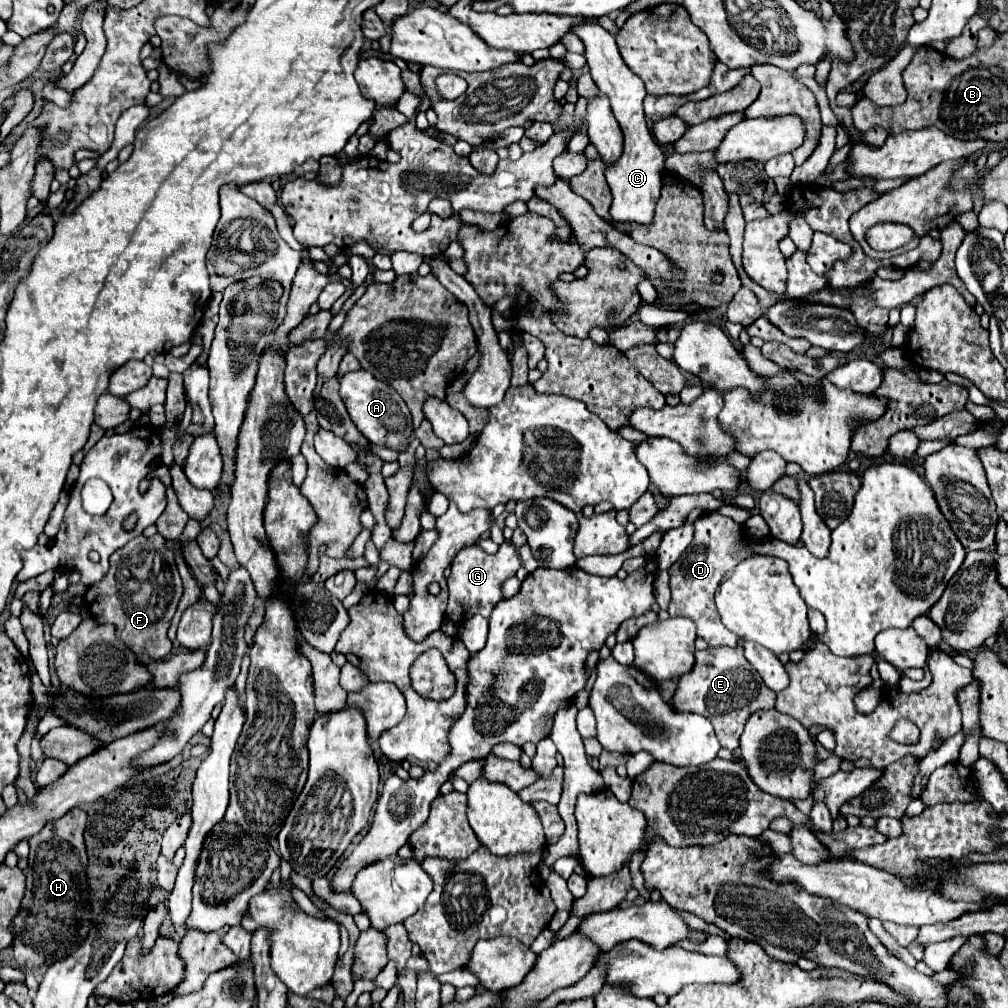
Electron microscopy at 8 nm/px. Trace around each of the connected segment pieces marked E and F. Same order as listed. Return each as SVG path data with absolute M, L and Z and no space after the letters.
M743 645L737 647L711 647L695 653L695 665L689 673L681 675L673 703L677 711L697 713L707 717L725 749L737 749L745 721L759 709L775 707L775 691L771 691L753 665L743 657Z
M163 535L135 537L125 547L111 555L111 569L103 581L89 587L83 595L83 605L97 623L113 623L117 637L135 653L155 659L165 659L171 653L167 629L183 595L181 577L175 565L175 555L165 547Z

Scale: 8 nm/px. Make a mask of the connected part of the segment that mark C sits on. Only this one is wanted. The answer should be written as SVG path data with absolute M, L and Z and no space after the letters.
M585 23L575 27L573 31L579 35L585 43L585 59L591 69L591 77L597 83L599 91L605 93L611 101L611 109L615 119L621 125L621 131L625 135L625 145L621 157L605 167L605 179L613 193L613 205L611 215L615 221L635 221L635 223L651 223L653 221L653 209L659 199L661 191L661 177L665 173L665 155L659 147L659 143L649 133L645 113L643 113L643 99L645 99L645 85L643 81L625 65L625 61L619 55L615 37L605 31L601 25Z

